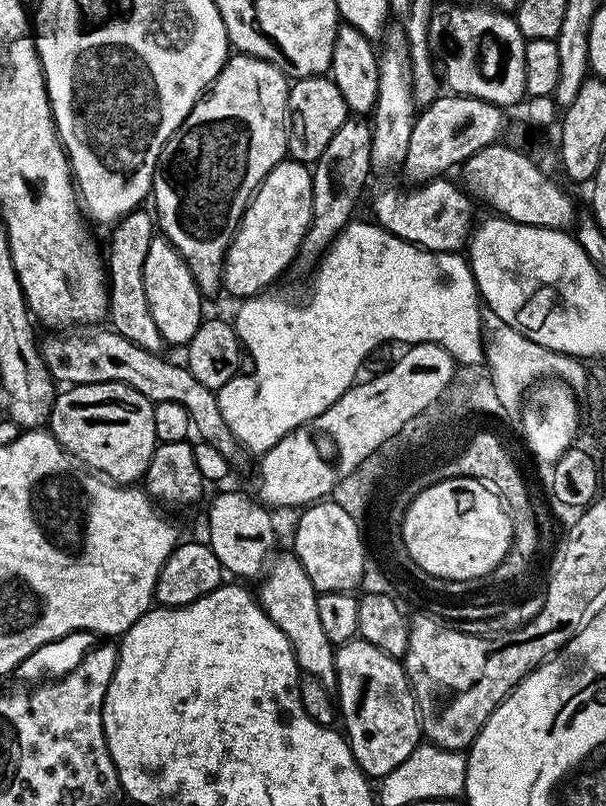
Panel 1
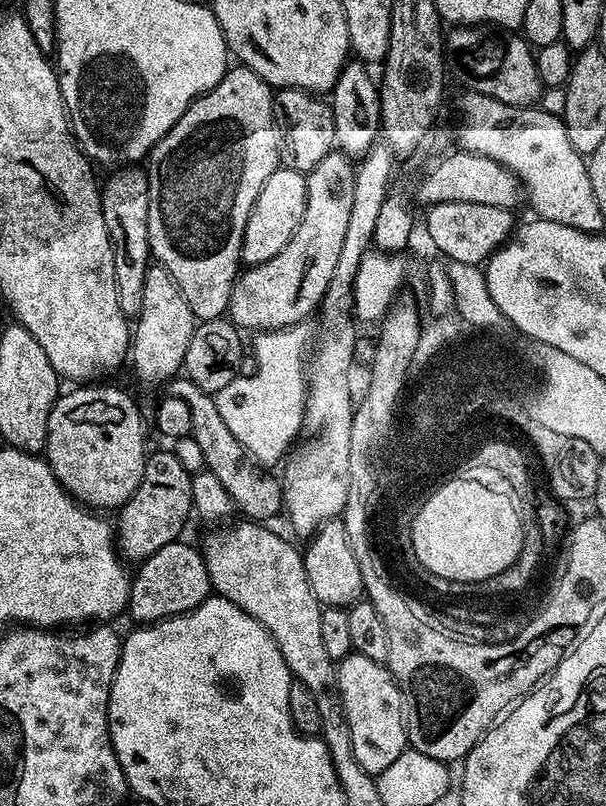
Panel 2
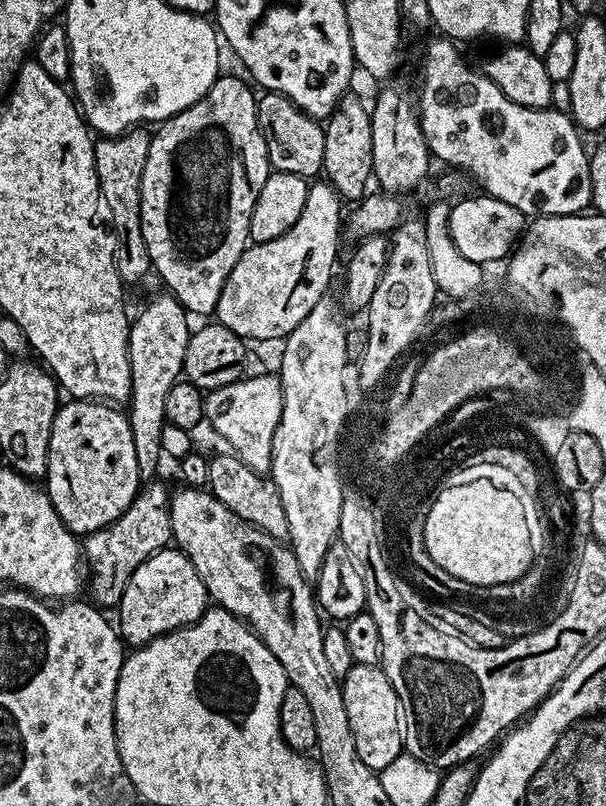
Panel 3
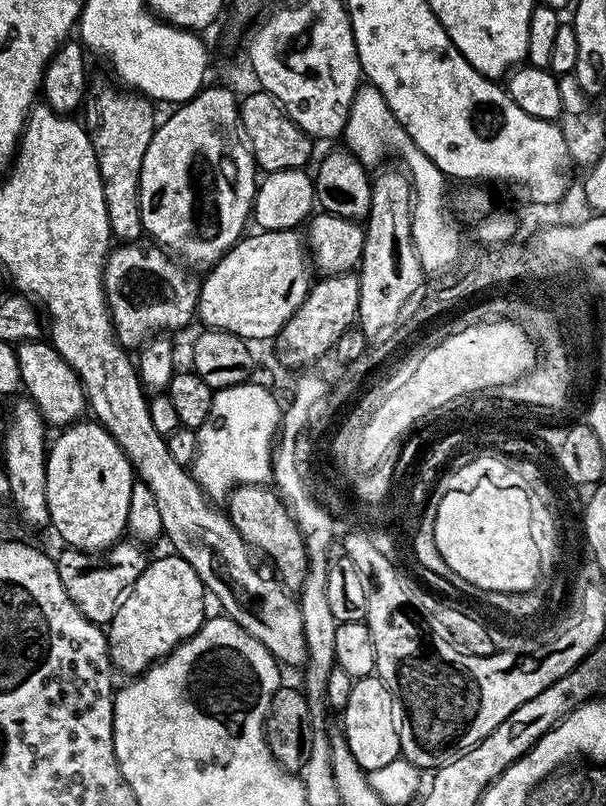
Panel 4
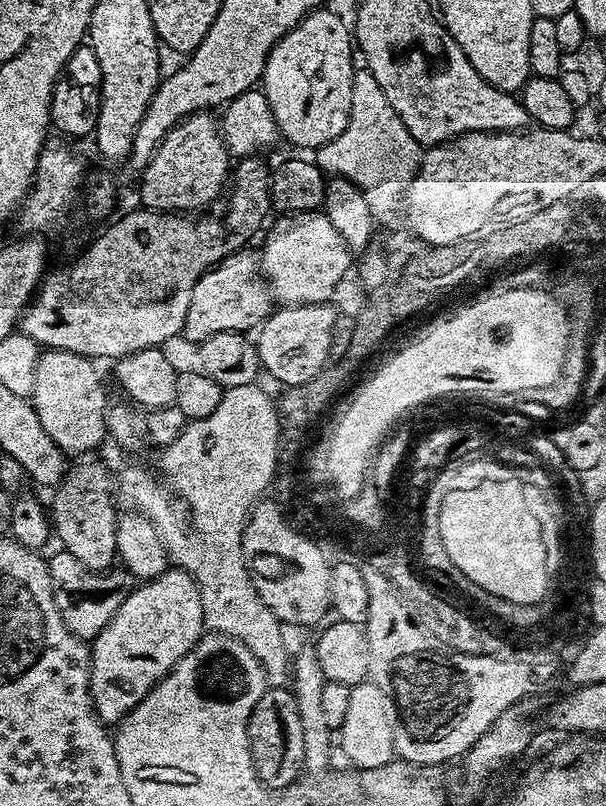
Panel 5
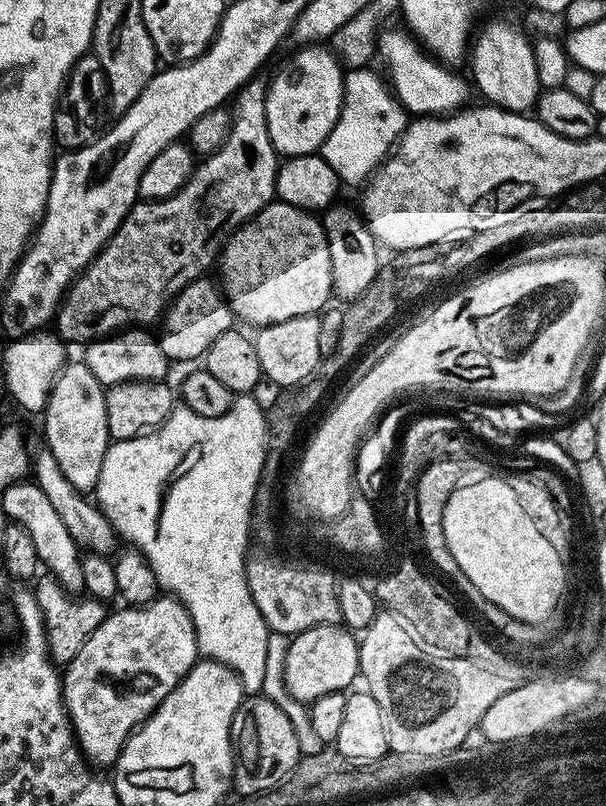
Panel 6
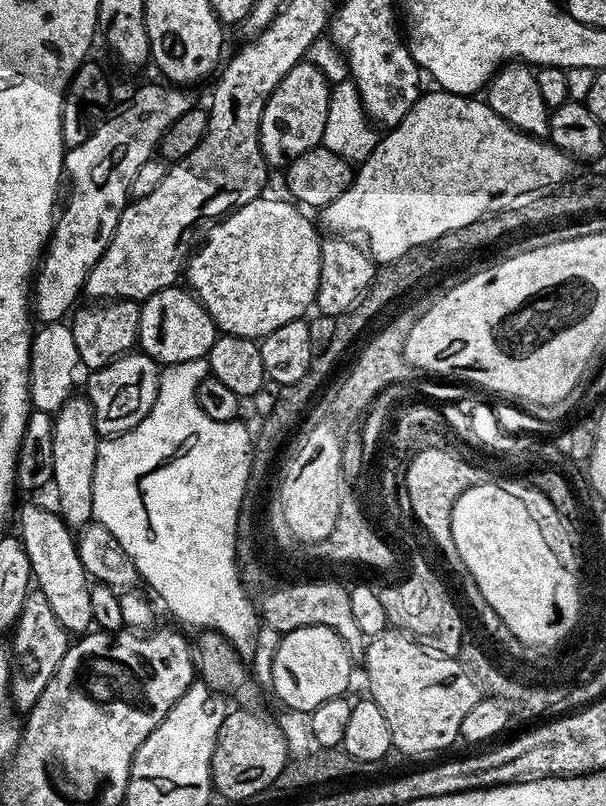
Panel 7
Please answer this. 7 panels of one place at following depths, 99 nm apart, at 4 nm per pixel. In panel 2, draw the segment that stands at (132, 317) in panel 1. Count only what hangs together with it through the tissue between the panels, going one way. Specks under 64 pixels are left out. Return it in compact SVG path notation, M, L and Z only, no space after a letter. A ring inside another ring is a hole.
M120 166L120 169L105 184L103 181L100 205L104 215L104 225L112 243L116 287L121 305L128 310L135 309L144 282L144 272L150 264L148 247L150 194L148 193L147 171L140 166Z

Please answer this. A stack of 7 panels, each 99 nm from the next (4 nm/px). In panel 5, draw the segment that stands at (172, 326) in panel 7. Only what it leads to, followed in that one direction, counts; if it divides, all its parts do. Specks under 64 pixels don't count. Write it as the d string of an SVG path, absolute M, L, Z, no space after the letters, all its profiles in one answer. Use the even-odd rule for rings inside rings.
M237 250L230 256L224 257L223 261L211 268L194 286L194 294L190 294L190 306L186 309L186 320L184 322L183 339L188 339L192 346L199 346L203 340L214 334L223 332L251 333L259 329L260 325L268 319L273 311L274 301L268 285L264 282L260 266L255 255L252 256L248 250Z

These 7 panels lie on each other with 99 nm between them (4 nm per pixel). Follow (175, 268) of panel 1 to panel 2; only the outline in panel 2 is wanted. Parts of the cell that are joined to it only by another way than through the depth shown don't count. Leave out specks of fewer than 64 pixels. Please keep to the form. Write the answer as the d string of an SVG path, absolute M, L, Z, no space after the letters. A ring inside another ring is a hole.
M159 264L149 265L145 269L144 282L138 297L139 312L140 318L137 326L135 323L130 342L130 364L132 360L134 372L142 383L148 386L156 386L160 383L160 385L163 385L183 369L186 349L190 344L190 338L193 337L193 331L196 329L198 322L190 310L189 303L181 294L176 280Z

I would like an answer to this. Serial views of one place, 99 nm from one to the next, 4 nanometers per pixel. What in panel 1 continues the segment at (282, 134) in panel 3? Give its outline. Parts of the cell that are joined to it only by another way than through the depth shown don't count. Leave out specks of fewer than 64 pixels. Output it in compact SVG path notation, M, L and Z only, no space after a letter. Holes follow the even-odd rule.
M327 75L307 76L301 80L296 80L288 90L287 155L291 159L297 160L300 164L315 165L316 161L322 158L326 146L330 143L330 138L334 138L334 134L341 128L342 122L346 122L349 119L350 113L346 106L346 98L342 98L342 90L338 90L336 83Z

